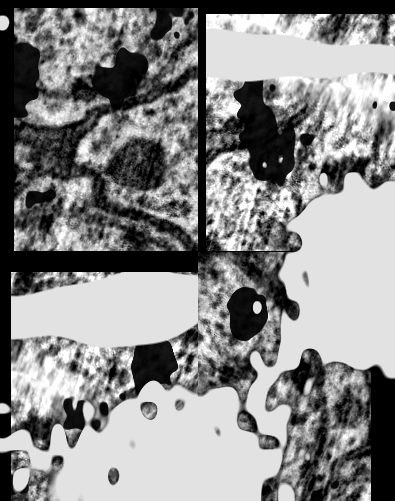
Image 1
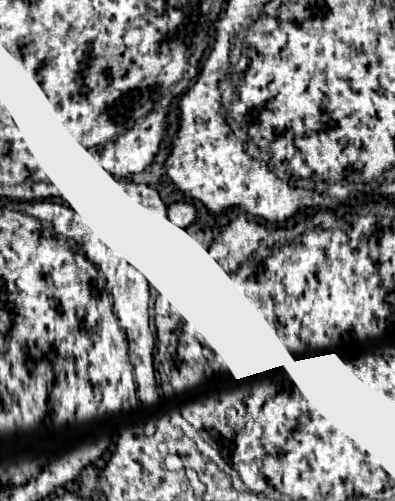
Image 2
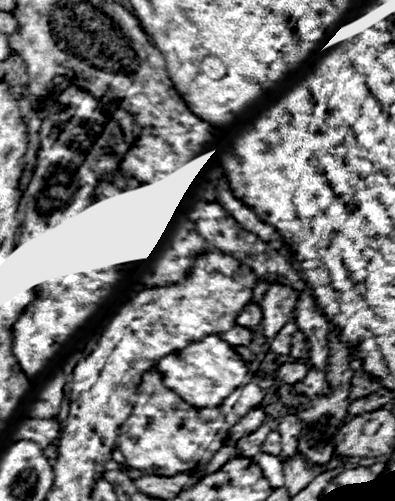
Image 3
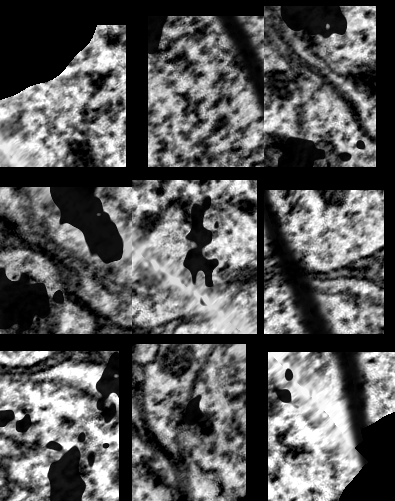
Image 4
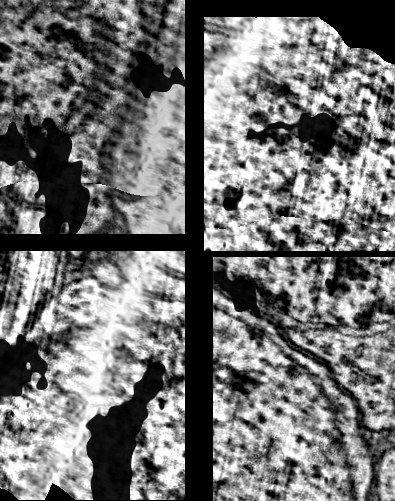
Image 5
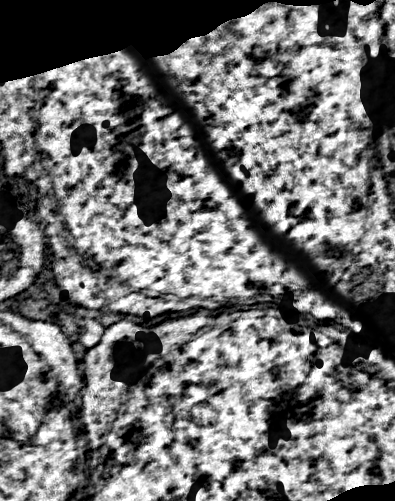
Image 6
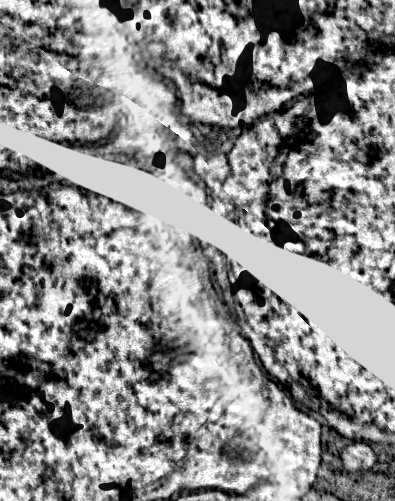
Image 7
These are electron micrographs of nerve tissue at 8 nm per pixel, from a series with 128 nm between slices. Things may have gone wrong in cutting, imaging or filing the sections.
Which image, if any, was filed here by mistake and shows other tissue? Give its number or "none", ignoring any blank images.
3

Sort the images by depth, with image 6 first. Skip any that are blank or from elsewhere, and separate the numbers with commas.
6, 4, 1, 7, 5, 2

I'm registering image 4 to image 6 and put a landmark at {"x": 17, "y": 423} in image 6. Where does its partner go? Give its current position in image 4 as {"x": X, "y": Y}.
{"x": 101, "y": 468}

